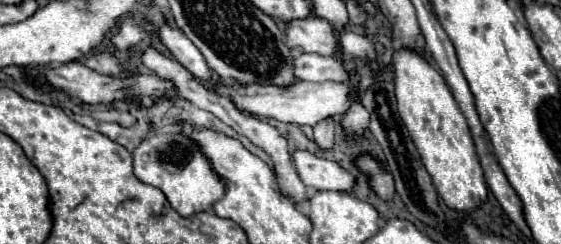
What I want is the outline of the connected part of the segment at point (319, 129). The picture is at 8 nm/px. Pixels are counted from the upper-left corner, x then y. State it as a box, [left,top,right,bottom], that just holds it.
[313,119,335,149]

